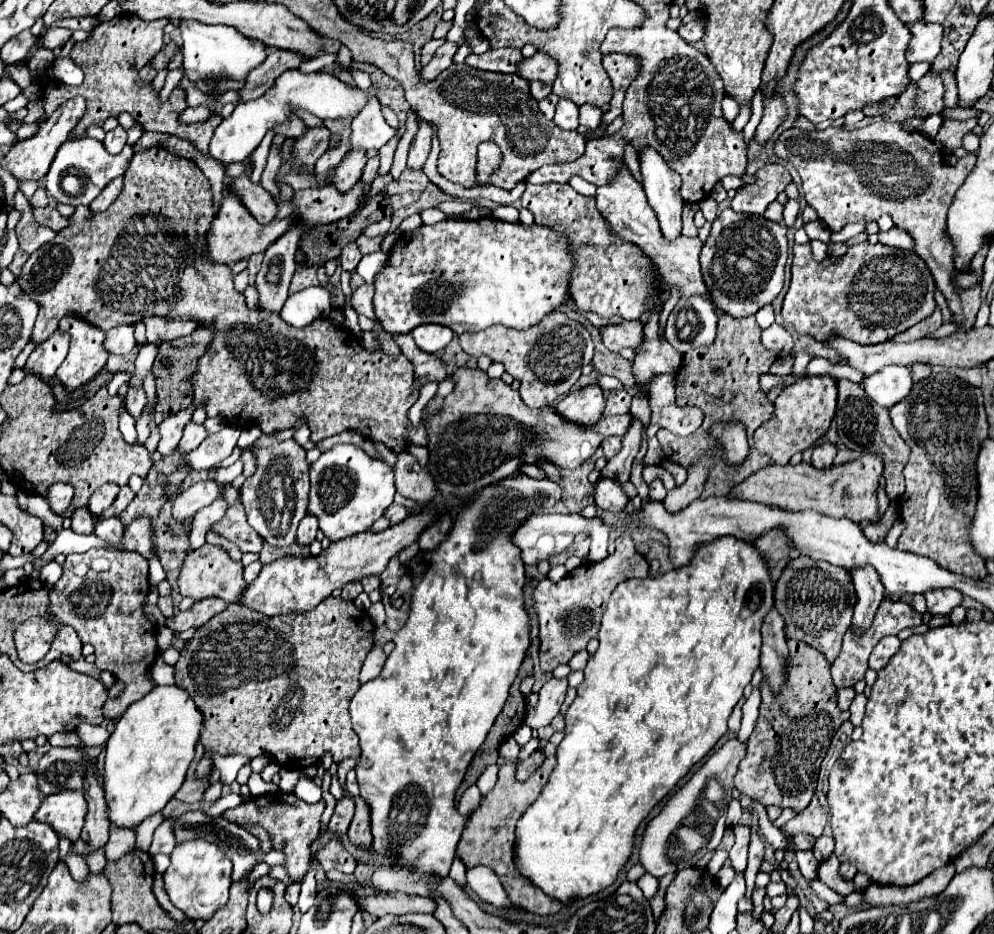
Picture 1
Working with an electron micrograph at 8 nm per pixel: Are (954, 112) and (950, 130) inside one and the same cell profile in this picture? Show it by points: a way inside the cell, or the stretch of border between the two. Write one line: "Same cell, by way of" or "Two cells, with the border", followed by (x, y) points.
Two cells, with the border (944, 120), (952, 119), (956, 121), (967, 121), (967, 119), (978, 119)

